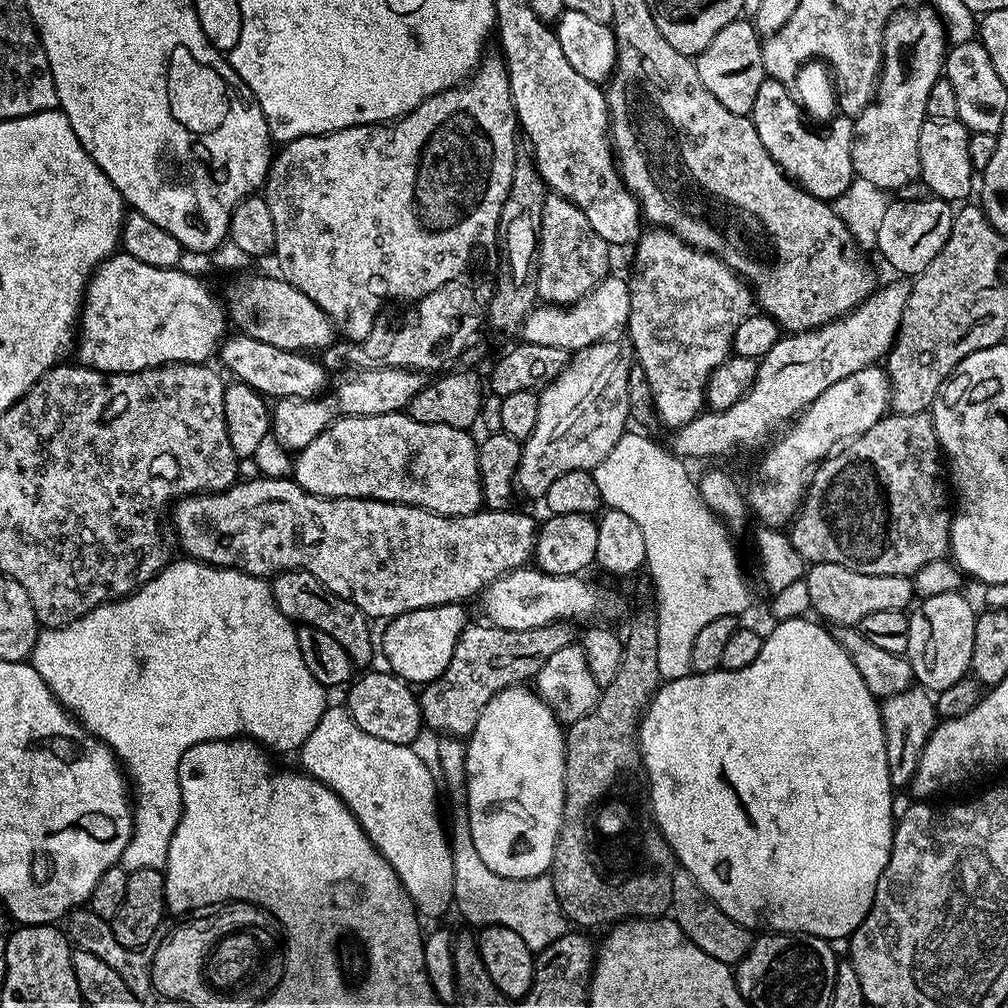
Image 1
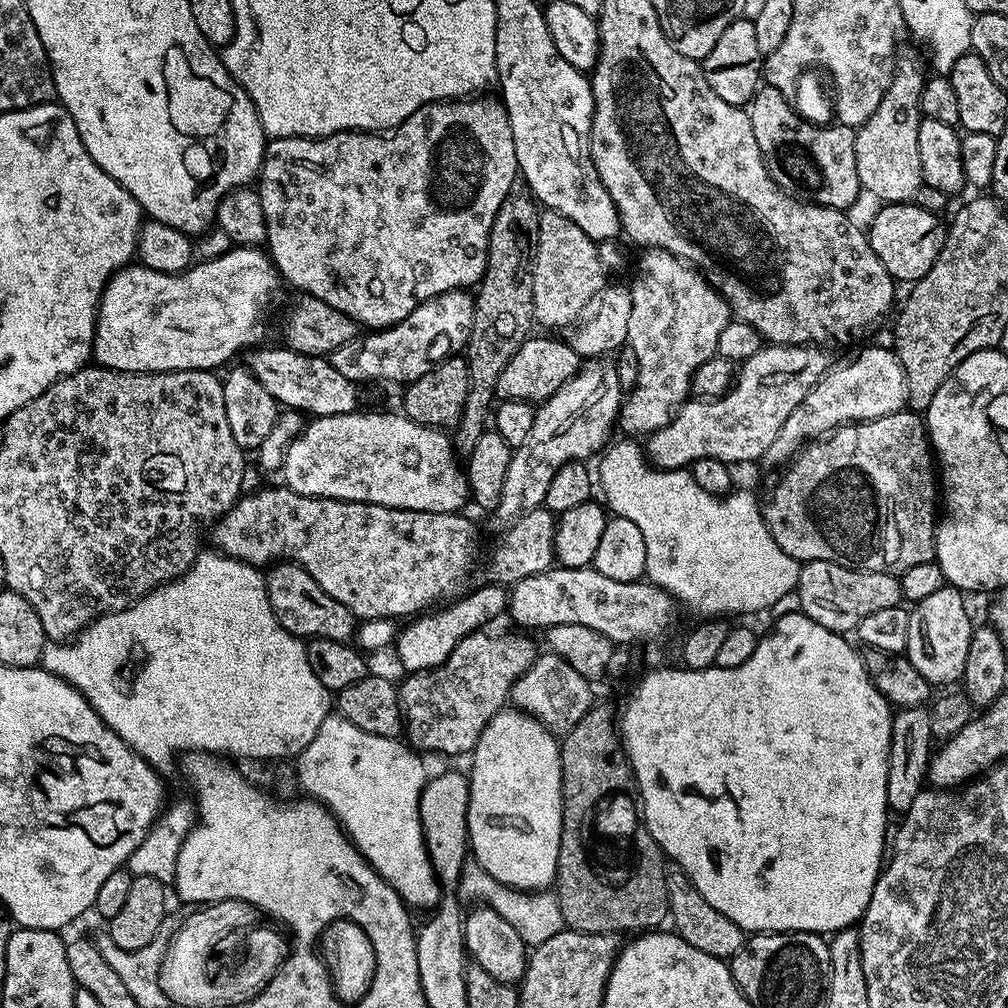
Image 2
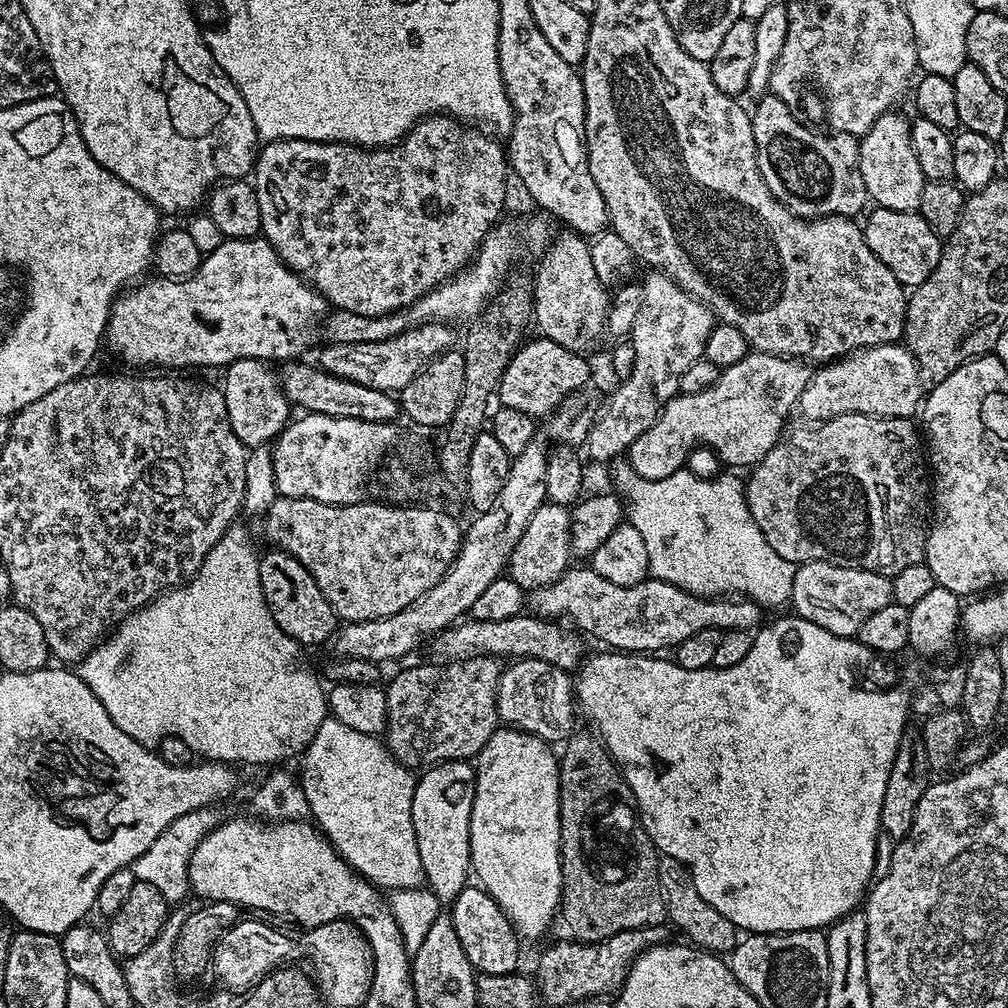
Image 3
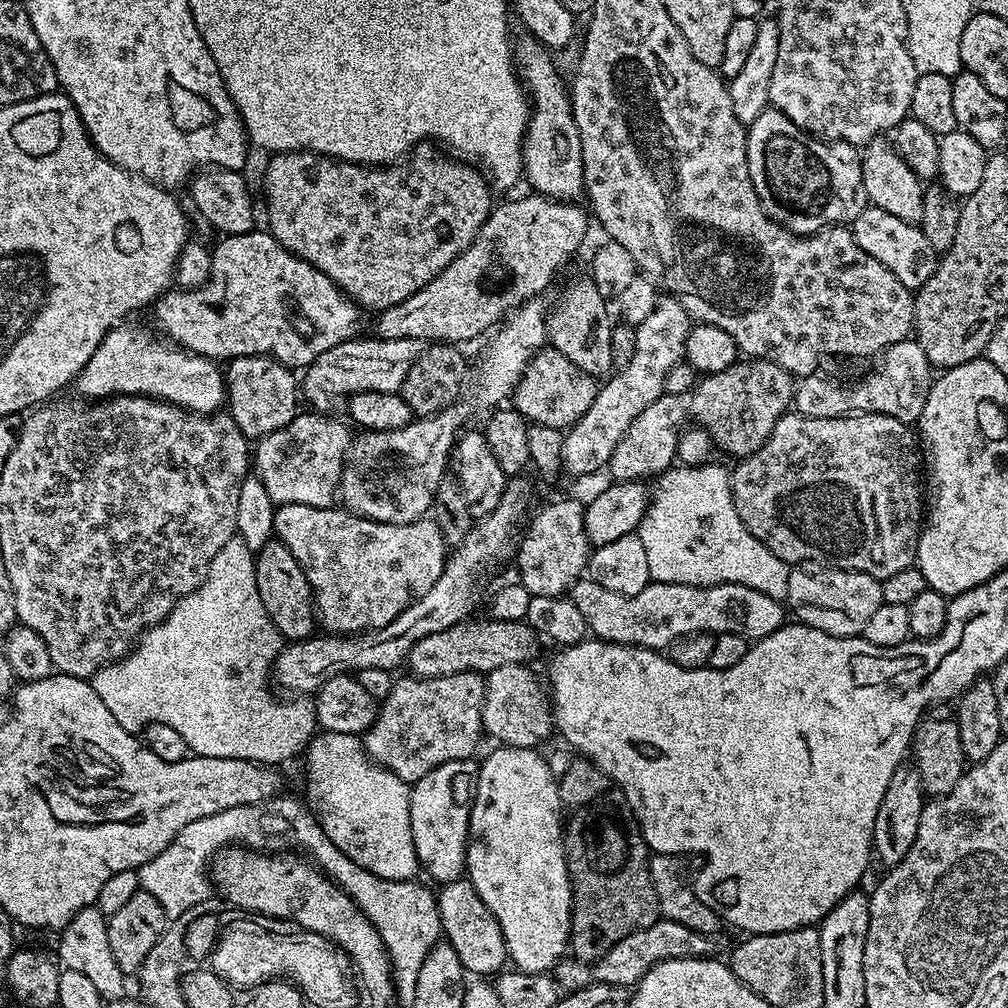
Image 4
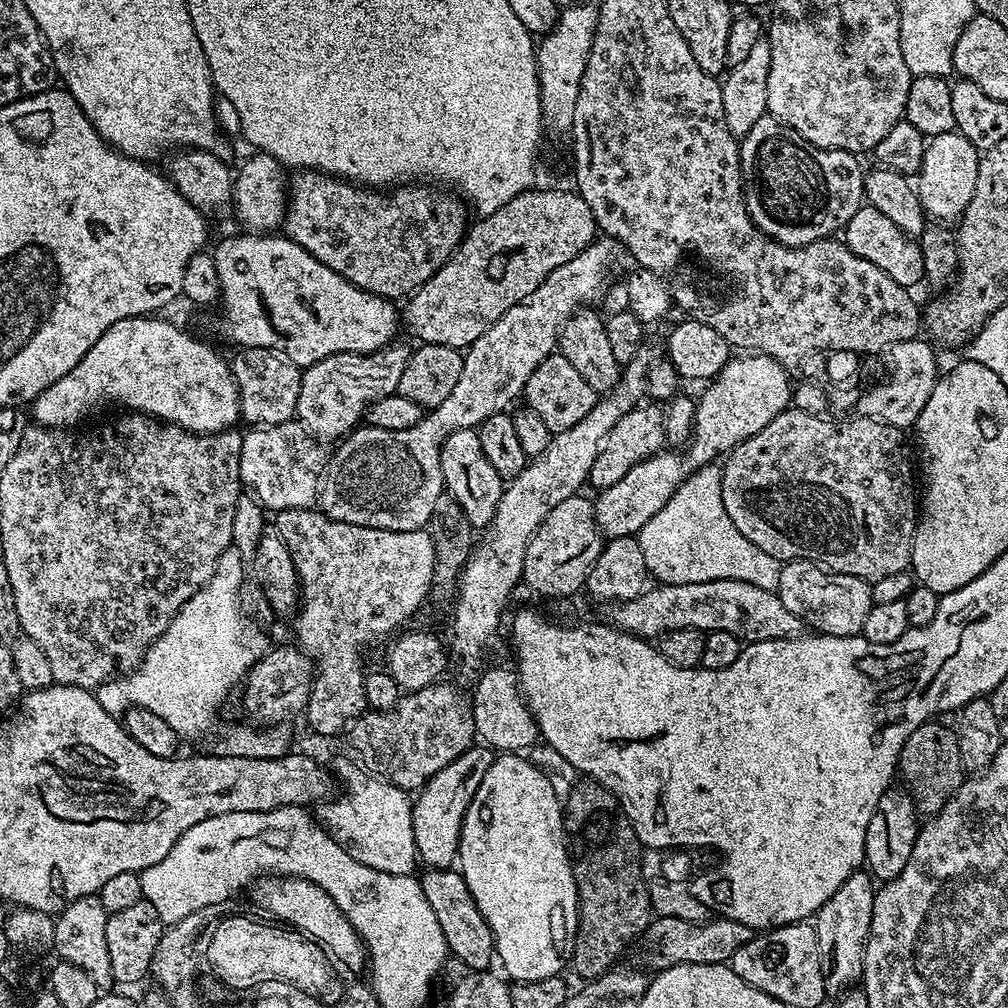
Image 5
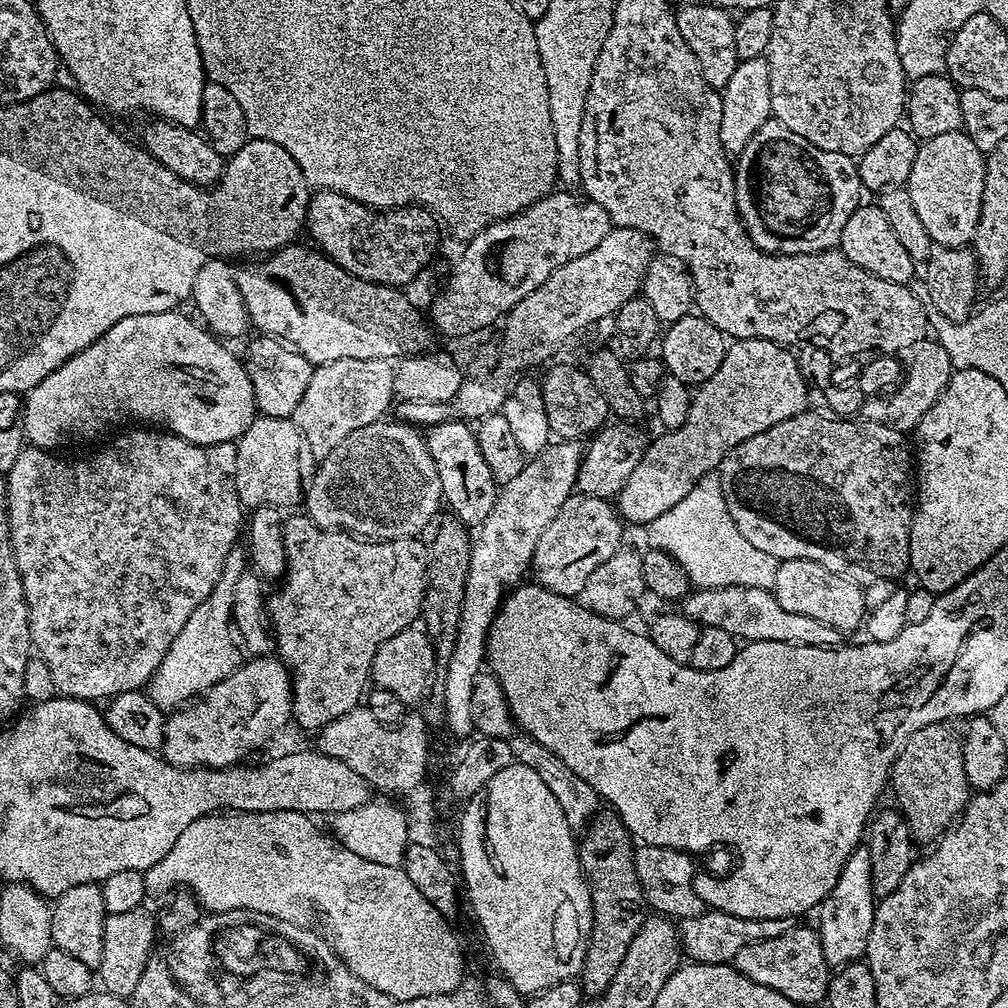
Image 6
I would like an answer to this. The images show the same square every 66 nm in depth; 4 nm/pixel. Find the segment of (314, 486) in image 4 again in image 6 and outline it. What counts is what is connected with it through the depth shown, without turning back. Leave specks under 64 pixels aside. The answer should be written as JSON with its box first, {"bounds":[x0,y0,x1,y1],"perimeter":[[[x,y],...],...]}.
{"bounds":[235,415,302,510],"perimeter":[[[257,415],[246,431],[235,441],[236,446],[236,493],[240,499],[241,505],[247,506],[249,509],[259,508],[261,504],[268,504],[272,508],[287,510],[291,504],[299,505],[302,500],[302,484],[300,488],[300,448],[302,452],[302,437],[296,425],[288,418],[274,418],[273,416]]]}

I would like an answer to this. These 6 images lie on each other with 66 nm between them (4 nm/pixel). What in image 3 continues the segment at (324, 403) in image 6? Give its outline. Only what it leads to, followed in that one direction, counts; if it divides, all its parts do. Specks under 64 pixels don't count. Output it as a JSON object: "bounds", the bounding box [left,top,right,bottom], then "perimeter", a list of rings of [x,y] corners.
{"bounds":[319,324,453,393],"perimeter":[[[420,324],[417,328],[406,330],[394,338],[386,338],[382,342],[362,342],[361,344],[334,344],[328,348],[321,347],[319,367],[334,376],[341,376],[346,380],[362,382],[366,386],[381,388],[383,392],[399,393],[401,388],[414,378],[417,369],[412,368],[412,359],[427,362],[433,356],[441,356],[449,351],[452,344],[453,329],[447,324]]]}

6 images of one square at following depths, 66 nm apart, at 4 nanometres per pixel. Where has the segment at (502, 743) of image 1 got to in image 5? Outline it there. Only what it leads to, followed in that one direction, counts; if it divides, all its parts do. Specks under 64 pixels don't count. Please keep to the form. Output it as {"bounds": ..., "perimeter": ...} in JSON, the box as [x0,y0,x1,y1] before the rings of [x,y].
{"bounds":[458,754,580,982],"perimeter":[[[500,754],[493,759],[490,770],[486,770],[486,778],[482,778],[482,782],[466,810],[464,821],[460,827],[458,871],[464,877],[466,886],[470,886],[470,894],[474,898],[478,910],[482,910],[482,918],[486,918],[486,922],[490,926],[492,937],[496,943],[495,955],[498,957],[498,964],[500,960],[501,966],[505,968],[503,971],[516,982],[534,982],[542,978],[561,975],[565,971],[563,968],[567,969],[572,959],[572,945],[580,927],[580,899],[576,893],[576,879],[572,873],[570,849],[566,843],[564,813],[562,800],[559,796],[556,796],[554,788],[547,780],[547,776],[542,769],[536,768],[531,760],[523,755]]]}

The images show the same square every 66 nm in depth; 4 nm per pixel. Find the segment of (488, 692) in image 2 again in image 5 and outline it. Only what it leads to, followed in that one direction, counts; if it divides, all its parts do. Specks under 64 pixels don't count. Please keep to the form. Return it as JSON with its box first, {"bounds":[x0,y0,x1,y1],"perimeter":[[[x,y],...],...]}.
{"bounds":[350,682,477,790],"perimeter":[[[437,682],[417,692],[401,695],[399,702],[389,712],[369,710],[352,721],[350,725],[352,748],[375,775],[402,789],[419,790],[430,778],[434,778],[434,774],[438,774],[438,770],[442,770],[442,766],[454,762],[454,758],[458,758],[466,749],[473,747],[477,734],[472,721],[471,703],[465,697],[464,700],[460,697],[460,692],[454,685],[444,683]]]}

